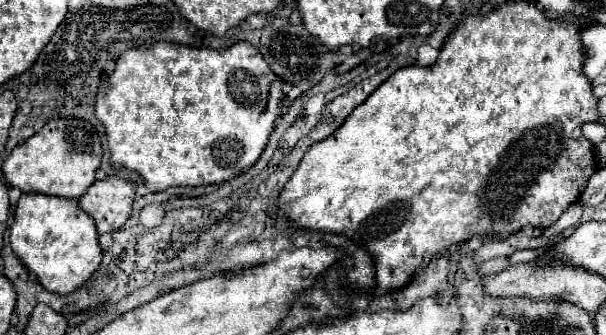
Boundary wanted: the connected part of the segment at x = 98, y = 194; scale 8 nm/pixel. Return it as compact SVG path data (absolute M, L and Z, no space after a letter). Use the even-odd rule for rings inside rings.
M108 176L104 180L96 180L88 188L88 192L78 200L78 204L94 218L98 232L104 234L120 230L124 226L132 212L134 194L134 182Z

